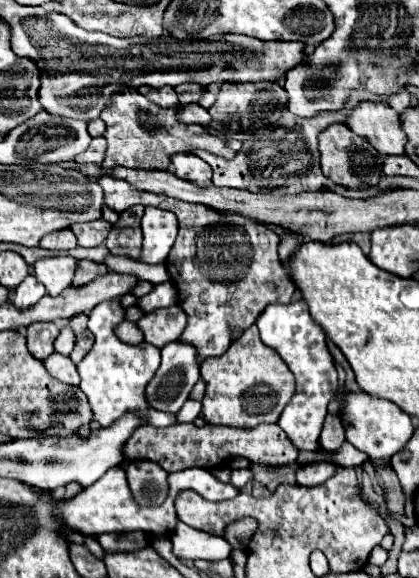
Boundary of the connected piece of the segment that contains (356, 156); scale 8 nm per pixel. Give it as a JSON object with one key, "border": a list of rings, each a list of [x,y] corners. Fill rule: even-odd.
{"border":[[[330,124],[326,130],[320,132],[318,136],[318,150],[320,150],[320,164],[322,172],[334,182],[334,184],[344,184],[350,188],[358,186],[376,186],[380,182],[382,174],[382,162],[384,156],[370,146],[368,140],[364,138],[354,138],[356,134],[346,126],[346,124]]]}

